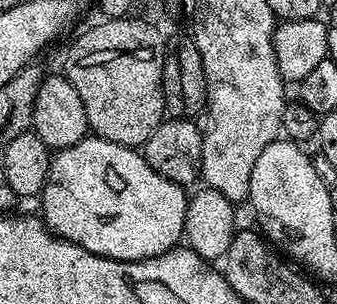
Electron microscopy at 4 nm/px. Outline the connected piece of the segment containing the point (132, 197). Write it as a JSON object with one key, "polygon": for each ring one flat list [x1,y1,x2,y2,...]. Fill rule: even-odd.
{"polygon":[[87,137,81,139,76,145,55,150,50,161,50,172,46,178,45,185,42,187,40,202,42,202,40,218,49,230,53,231,59,239,67,239,70,243,75,243,84,249,88,249,88,253,96,253,100,257,119,259,120,261,151,259,157,255,162,255,165,251,171,251,172,248,179,246,184,239,186,229,186,204,188,202,187,188,181,183,168,181,168,177,160,177,160,173,156,173,156,169,152,169,152,165,148,165,145,154,143,154,141,150,133,147,125,147,124,145,113,143,107,139]]}

